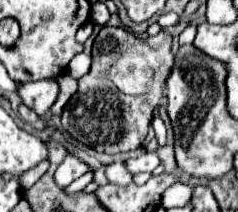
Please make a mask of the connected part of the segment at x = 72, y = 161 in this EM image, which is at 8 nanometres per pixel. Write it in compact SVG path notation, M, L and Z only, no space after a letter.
M67 155L67 159L55 171L55 183L59 187L67 187L71 181L81 177L83 173L87 173L87 165L75 155Z

